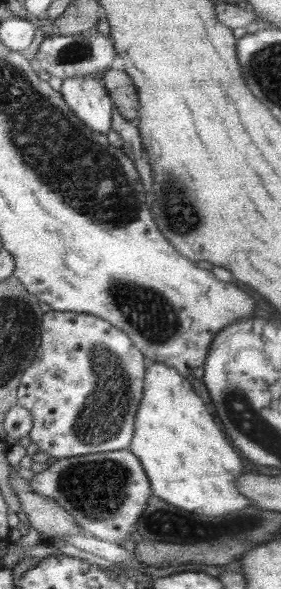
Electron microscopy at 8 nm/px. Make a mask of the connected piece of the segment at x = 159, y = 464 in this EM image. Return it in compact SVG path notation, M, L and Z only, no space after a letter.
M149 363L144 403L136 421L131 450L144 462L154 495L181 509L225 517L253 506L239 490L237 479L251 471L241 453L219 427L207 401L195 391L191 378L163 363Z

